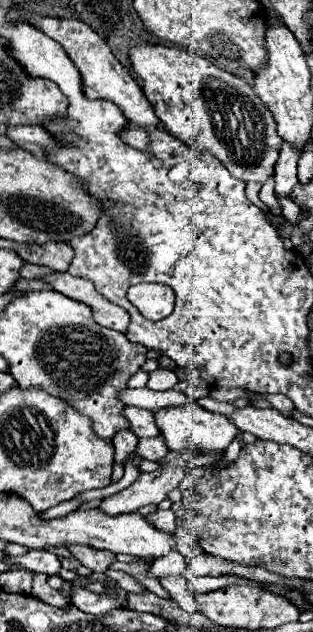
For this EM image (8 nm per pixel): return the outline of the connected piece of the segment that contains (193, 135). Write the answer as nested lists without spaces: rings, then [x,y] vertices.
[[[140,43],[136,45],[136,49],[132,49],[128,59],[132,61],[132,73],[142,79],[144,95],[154,103],[158,119],[172,137],[184,141],[194,151],[210,151],[234,177],[242,181],[264,183],[266,177],[274,173],[282,137],[276,133],[276,121],[272,113],[268,113],[268,109],[248,83],[228,71],[218,69],[206,57],[198,57],[180,47]]]

